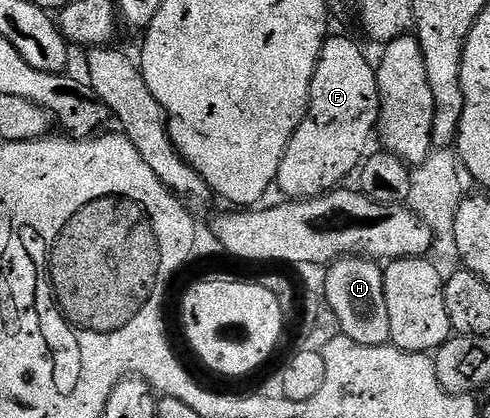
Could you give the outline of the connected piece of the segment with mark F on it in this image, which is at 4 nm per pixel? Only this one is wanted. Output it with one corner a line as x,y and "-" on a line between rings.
327,36
318,56
318,66
310,88
310,106
292,139
288,143
288,151
284,151
284,159
280,163
276,189
286,199
305,199
321,197
331,189
339,188
350,172
363,164
368,150
371,148
370,137
375,136
378,128
378,112
380,111
380,95
378,94
377,68
366,58
366,53
350,37

